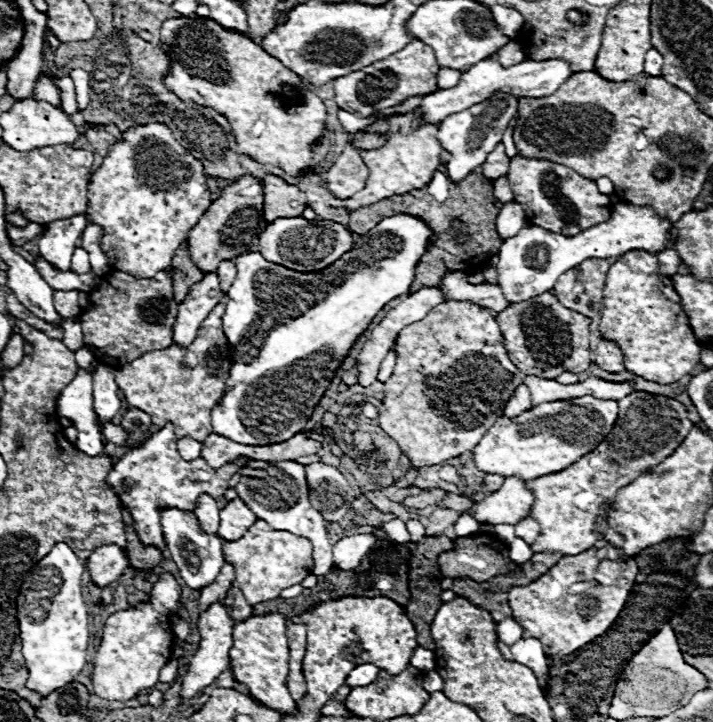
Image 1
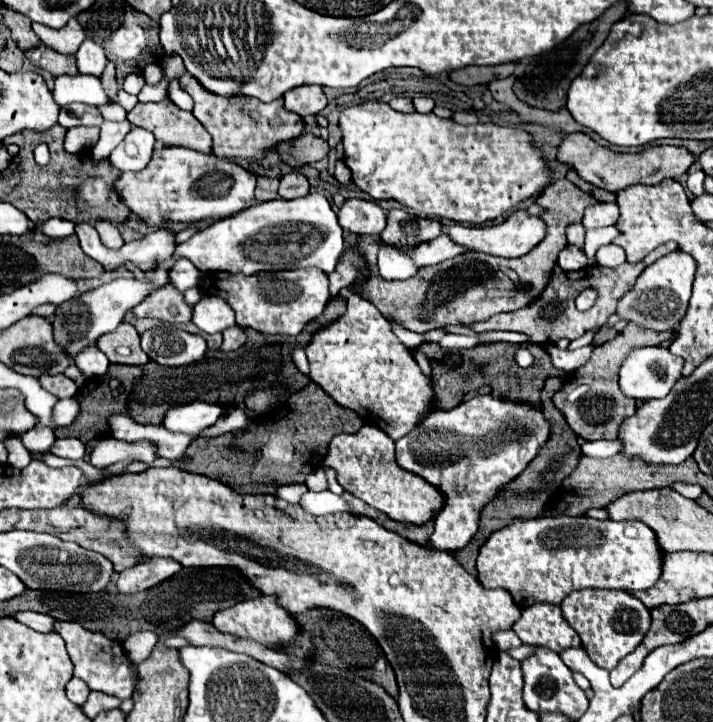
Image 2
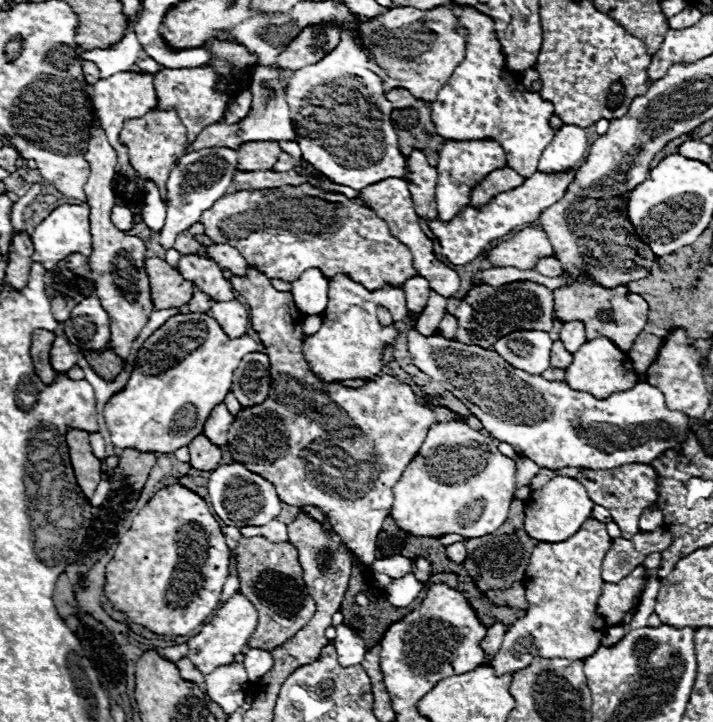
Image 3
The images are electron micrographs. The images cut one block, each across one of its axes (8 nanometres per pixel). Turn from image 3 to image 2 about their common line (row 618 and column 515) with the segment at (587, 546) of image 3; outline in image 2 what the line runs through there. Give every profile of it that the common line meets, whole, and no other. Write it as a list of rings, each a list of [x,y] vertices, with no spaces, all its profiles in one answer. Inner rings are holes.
[[[542,516],[534,520],[514,520],[496,530],[480,548],[476,570],[484,588],[508,590],[516,606],[524,610],[534,602],[560,604],[570,592],[582,588],[646,590],[654,586],[662,574],[662,550],[656,542],[656,534],[642,522],[594,520],[586,516]]]

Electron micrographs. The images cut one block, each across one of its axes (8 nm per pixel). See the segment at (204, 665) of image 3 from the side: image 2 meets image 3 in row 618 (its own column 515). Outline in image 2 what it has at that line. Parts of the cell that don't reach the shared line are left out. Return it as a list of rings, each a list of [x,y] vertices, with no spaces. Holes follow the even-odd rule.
[[[516,210],[514,214],[510,214],[502,224],[498,226],[488,226],[488,228],[474,228],[474,226],[462,226],[462,224],[454,224],[448,228],[450,238],[460,244],[466,246],[468,250],[476,250],[476,252],[486,252],[492,256],[502,256],[502,258],[518,258],[528,254],[544,236],[546,236],[546,222],[540,216],[532,216],[528,210]]]

